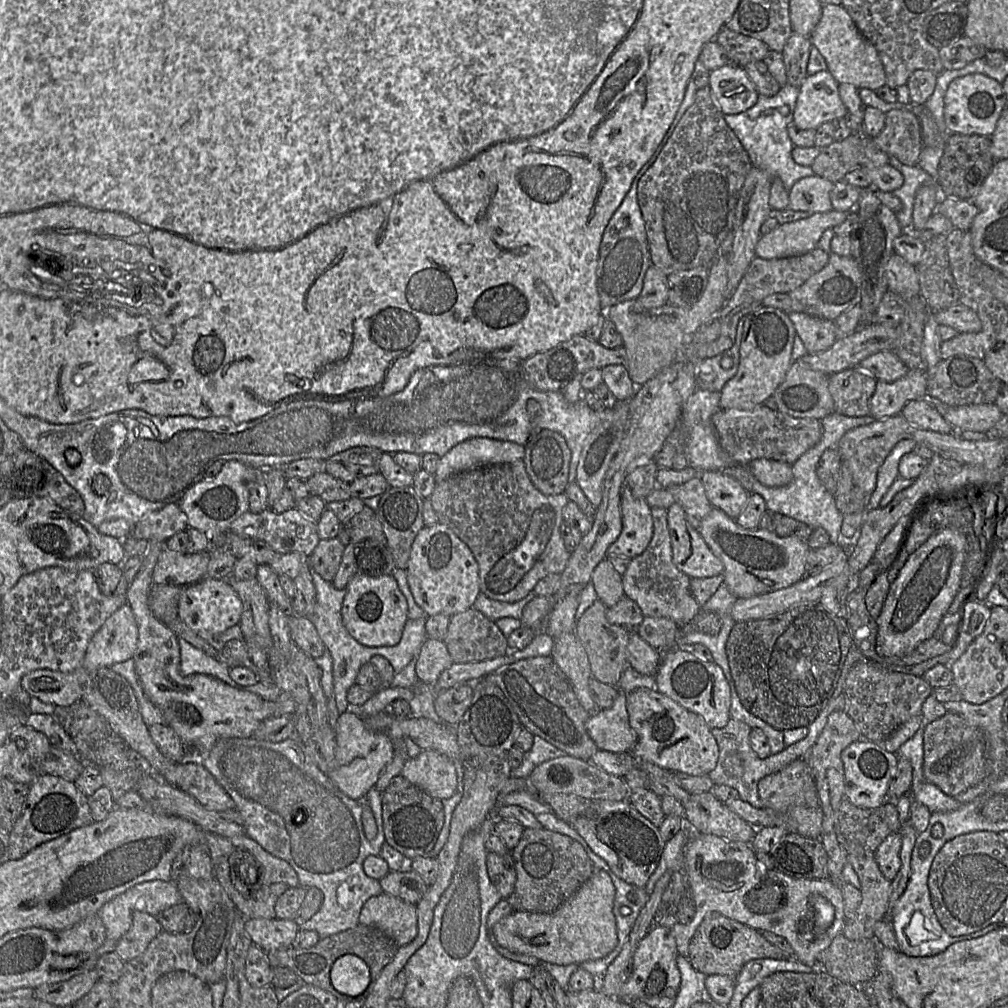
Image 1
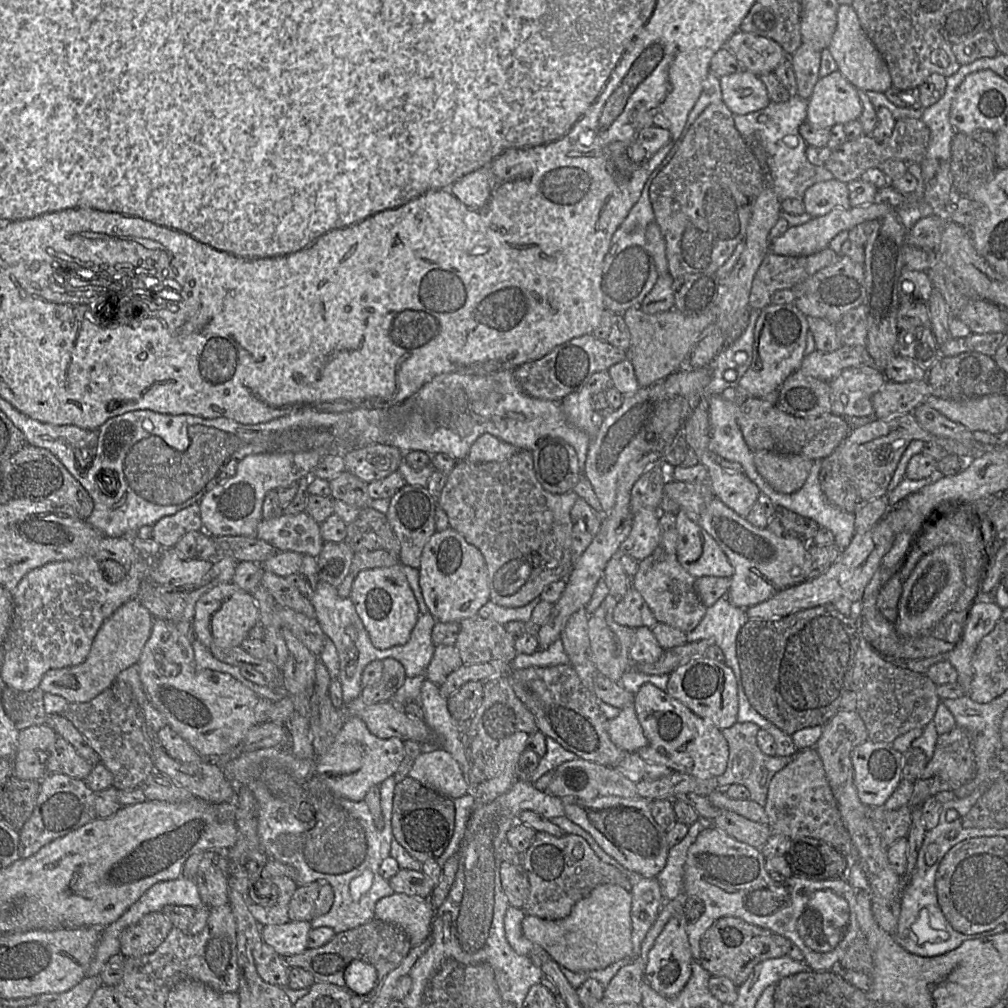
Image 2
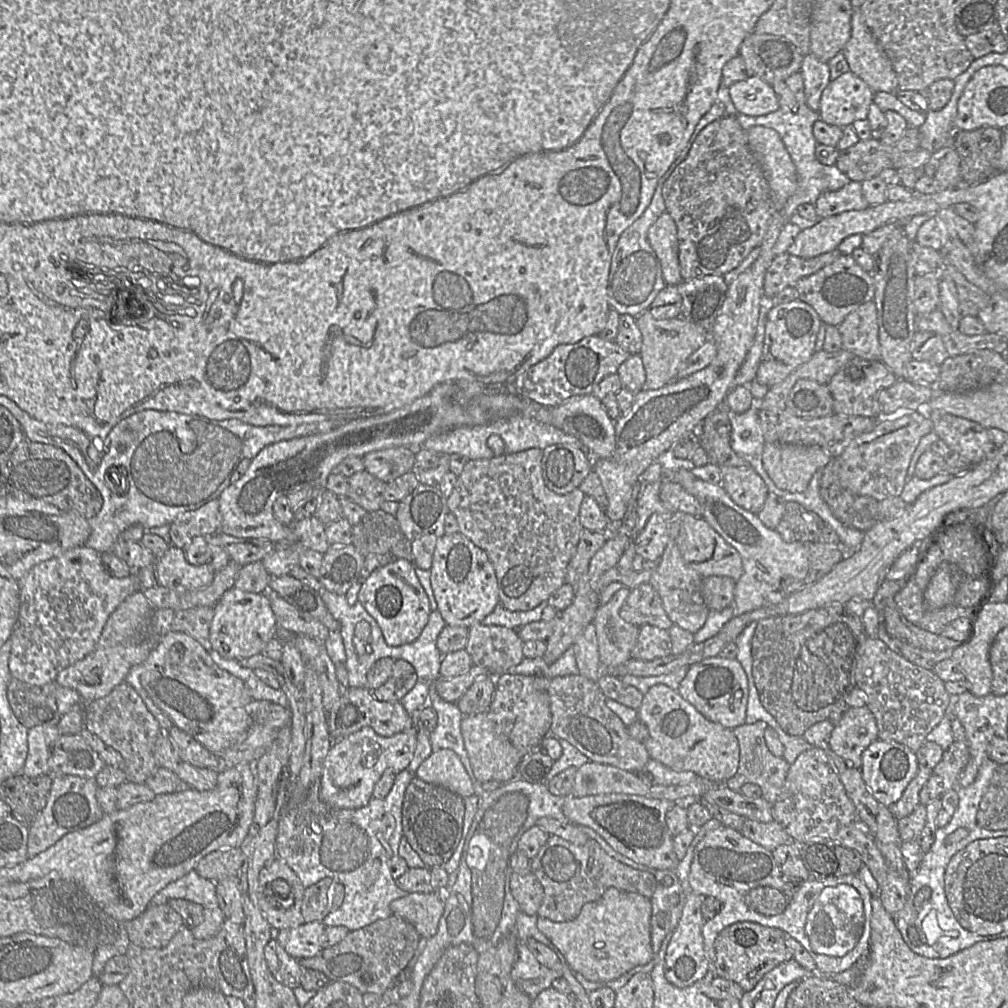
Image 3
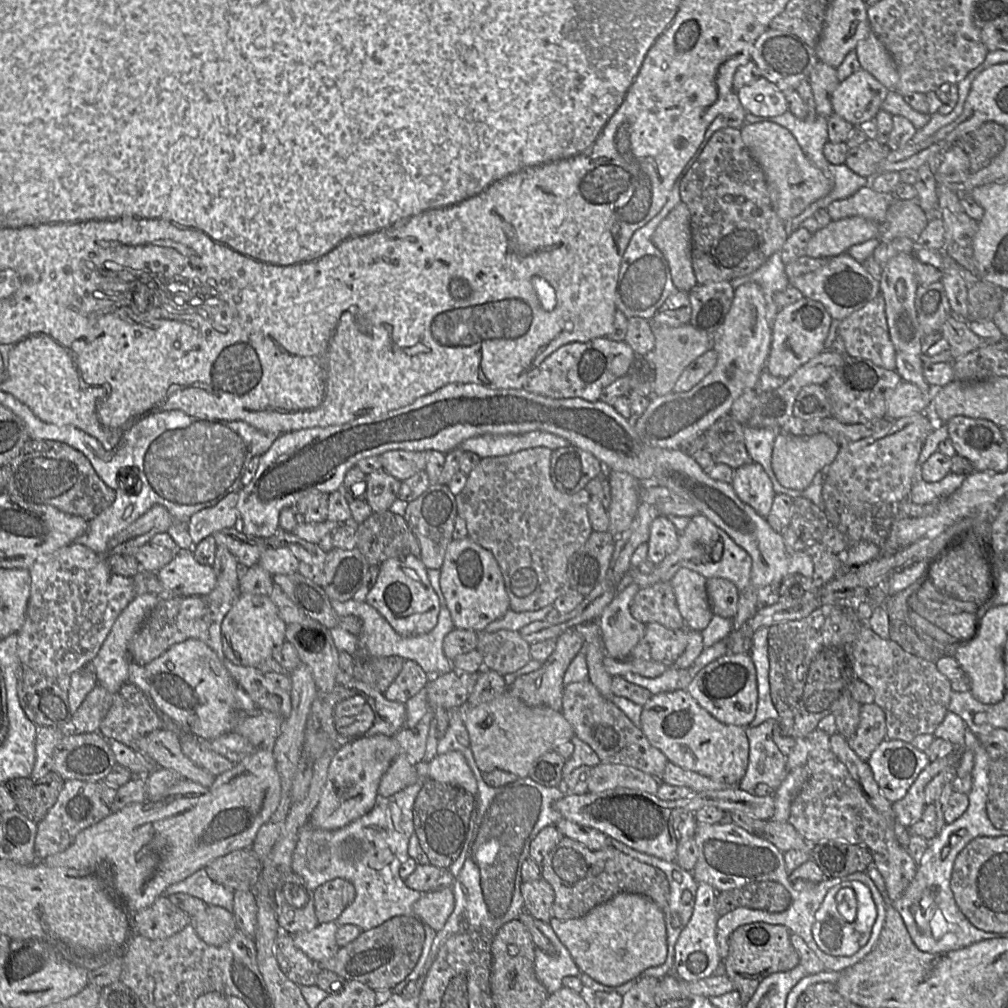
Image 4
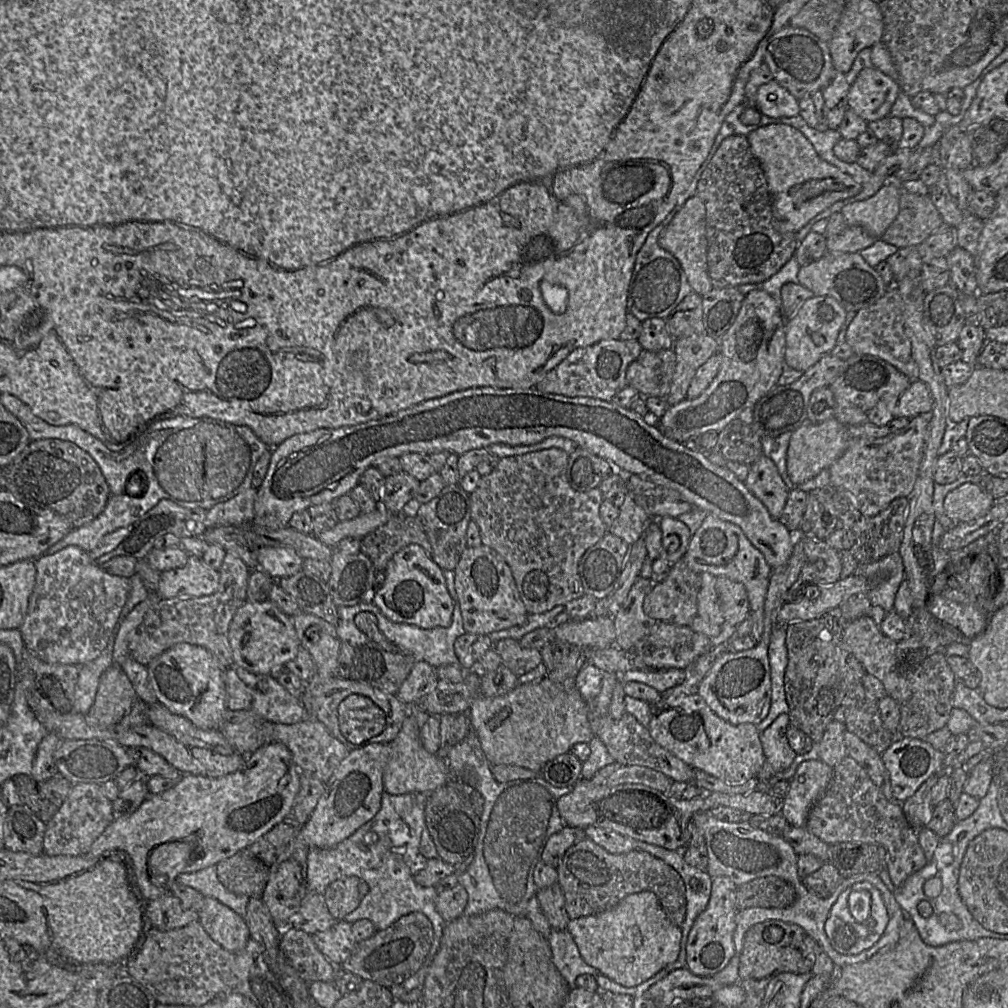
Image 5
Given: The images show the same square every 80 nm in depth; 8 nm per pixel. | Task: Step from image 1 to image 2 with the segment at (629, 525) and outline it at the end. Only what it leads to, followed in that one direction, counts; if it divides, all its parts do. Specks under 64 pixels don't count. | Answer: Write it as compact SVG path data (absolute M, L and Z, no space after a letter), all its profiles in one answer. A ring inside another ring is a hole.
M643 508L635 513L631 531L618 551L638 561L650 556L661 540L659 517L658 509Z

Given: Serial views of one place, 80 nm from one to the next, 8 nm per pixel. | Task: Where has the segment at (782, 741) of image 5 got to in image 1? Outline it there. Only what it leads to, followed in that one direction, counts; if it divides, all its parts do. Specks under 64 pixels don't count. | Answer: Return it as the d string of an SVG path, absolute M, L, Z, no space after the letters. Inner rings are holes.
M835 701L828 703L814 722L807 727L808 734L804 739L786 746L781 752L771 754L766 758L758 757L751 748L749 734L752 728L743 722L730 719L723 728L712 730L713 736L718 743L719 758L716 767L708 773L708 777L714 785L725 785L736 789L739 792L739 799L750 803L753 807L764 808L765 804L758 793L759 781L768 775L780 771L796 759L804 757L817 740L833 711L835 711Z

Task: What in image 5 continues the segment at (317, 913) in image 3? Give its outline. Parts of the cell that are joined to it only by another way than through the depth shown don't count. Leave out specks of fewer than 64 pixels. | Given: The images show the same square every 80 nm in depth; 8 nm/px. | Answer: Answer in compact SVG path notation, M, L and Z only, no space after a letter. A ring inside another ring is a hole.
M346 876L332 882L323 893L331 915L337 920L354 911L367 892L367 884L357 876Z

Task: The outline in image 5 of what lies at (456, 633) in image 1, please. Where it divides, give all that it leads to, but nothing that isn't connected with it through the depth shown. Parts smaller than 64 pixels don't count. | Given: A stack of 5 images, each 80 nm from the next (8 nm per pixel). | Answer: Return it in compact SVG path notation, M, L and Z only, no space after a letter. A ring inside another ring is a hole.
M505 638L492 644L493 649L501 657L501 665L509 668L517 676L528 673L543 660L539 650L524 648L518 640Z

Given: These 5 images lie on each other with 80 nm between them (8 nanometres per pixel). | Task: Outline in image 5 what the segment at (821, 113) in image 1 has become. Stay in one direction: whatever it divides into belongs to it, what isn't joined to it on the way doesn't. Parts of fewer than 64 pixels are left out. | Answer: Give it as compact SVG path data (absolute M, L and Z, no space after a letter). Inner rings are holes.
M865 67L850 84L848 110L867 122L887 118L900 92L896 80L875 67Z

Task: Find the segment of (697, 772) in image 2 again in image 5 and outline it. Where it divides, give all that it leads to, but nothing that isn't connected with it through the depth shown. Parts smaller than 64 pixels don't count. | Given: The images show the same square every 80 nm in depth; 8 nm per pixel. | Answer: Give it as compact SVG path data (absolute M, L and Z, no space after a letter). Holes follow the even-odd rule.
M698 694L681 696L662 701L662 697L652 706L652 717L648 725L651 737L660 746L673 753L695 770L701 770L730 784L740 784L756 778L761 770L765 756L760 732L755 723L733 725L719 717Z

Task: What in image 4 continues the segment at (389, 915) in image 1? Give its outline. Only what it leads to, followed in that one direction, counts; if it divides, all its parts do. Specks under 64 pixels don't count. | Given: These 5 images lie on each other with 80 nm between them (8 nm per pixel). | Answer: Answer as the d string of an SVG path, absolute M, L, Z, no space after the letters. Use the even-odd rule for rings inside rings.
M451 888L441 891L429 891L412 905L410 913L417 916L425 926L439 932L455 906L454 893Z

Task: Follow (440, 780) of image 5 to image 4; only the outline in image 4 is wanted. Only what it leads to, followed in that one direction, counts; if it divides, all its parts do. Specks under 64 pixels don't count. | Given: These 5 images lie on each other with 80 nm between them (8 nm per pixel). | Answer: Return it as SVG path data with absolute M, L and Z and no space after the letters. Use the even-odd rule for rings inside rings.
M405 754L398 755L381 778L378 795L388 797L418 782L427 775L428 763L412 763Z

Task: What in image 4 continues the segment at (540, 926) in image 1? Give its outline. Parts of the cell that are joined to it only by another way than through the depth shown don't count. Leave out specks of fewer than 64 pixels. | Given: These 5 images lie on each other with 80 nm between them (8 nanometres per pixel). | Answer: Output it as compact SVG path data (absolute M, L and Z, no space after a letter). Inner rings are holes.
M618 893L579 918L552 918L549 925L580 970L606 986L635 979L646 969L664 964L668 956L664 913L643 894Z

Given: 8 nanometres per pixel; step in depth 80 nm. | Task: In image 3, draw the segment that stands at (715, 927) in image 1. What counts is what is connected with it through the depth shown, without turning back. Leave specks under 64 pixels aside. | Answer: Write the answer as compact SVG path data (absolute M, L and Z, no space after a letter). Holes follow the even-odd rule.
M737 922L724 928L714 942L712 971L716 976L738 984L743 992L754 989L772 969L793 959L792 951L785 945L785 932L753 922Z

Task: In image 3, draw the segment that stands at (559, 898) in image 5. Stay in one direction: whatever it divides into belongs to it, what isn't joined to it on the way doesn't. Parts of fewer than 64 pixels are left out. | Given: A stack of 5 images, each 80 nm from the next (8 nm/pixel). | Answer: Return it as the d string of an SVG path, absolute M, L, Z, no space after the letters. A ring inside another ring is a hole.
M512 872L510 890L521 911L530 916L537 916L544 897L544 889L532 872L525 874Z

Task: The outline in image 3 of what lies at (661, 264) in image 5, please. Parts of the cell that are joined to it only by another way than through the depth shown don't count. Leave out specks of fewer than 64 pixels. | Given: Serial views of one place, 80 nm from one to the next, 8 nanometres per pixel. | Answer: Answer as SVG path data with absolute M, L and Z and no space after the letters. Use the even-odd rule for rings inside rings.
M659 183L649 206L643 214L620 235L611 257L603 296L610 309L616 310L620 315L628 314L638 317L643 314L658 293L667 285L662 275L660 261L647 240L650 226L666 209L661 186L662 184Z

